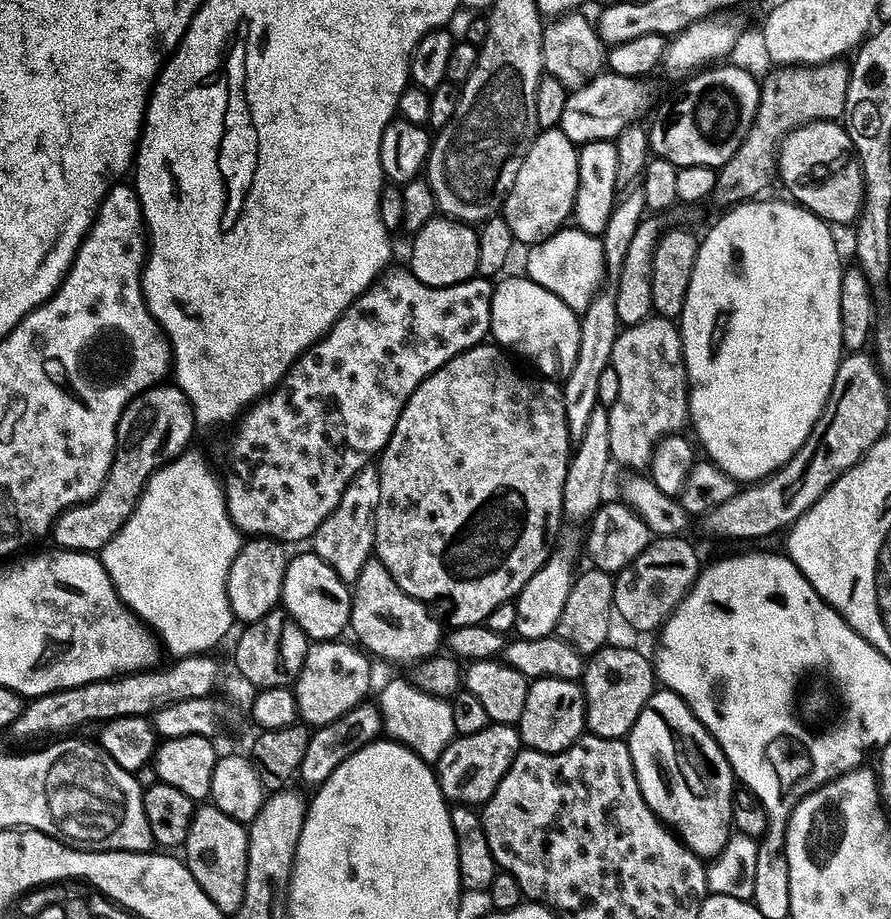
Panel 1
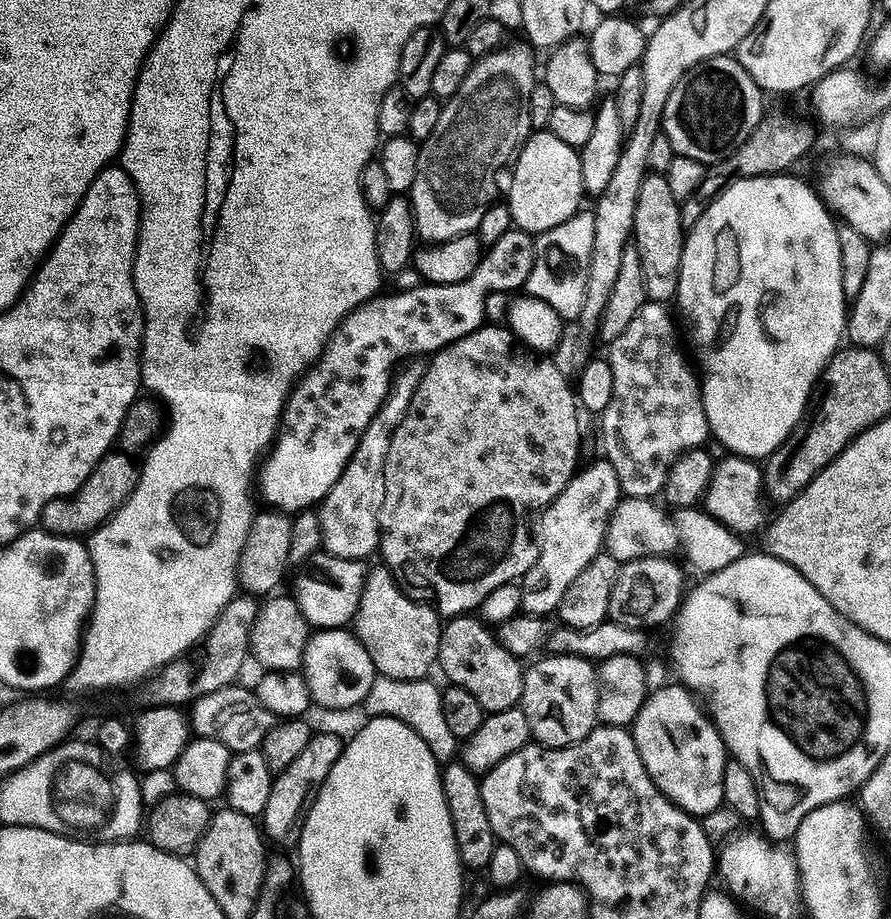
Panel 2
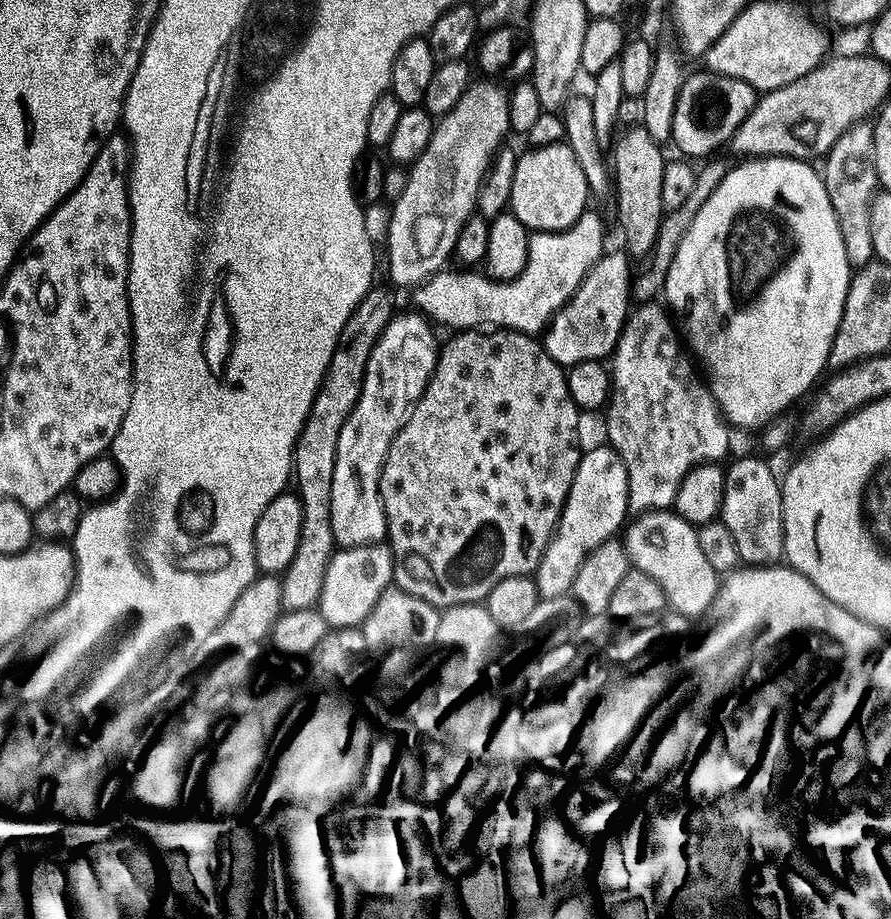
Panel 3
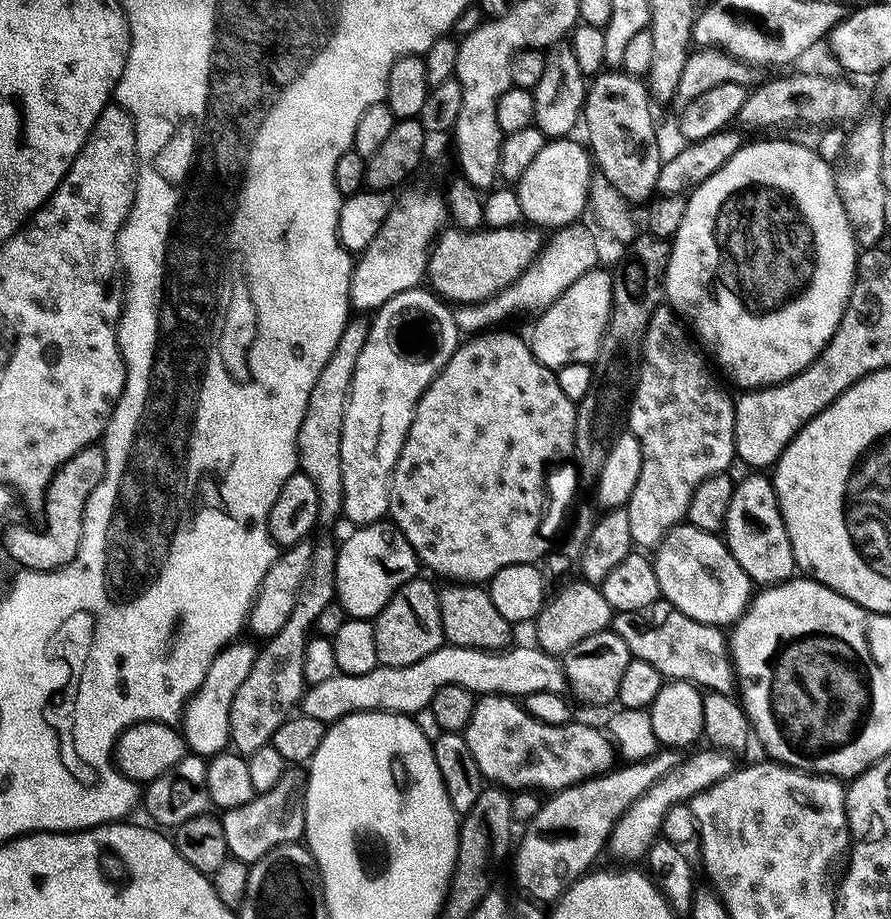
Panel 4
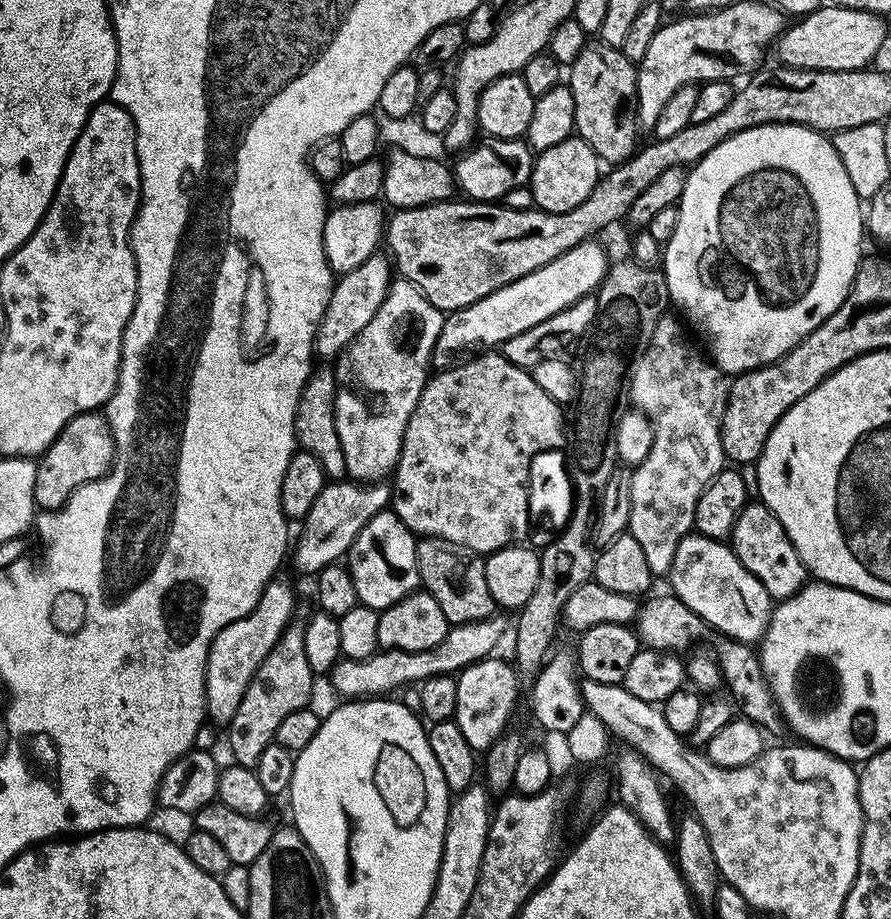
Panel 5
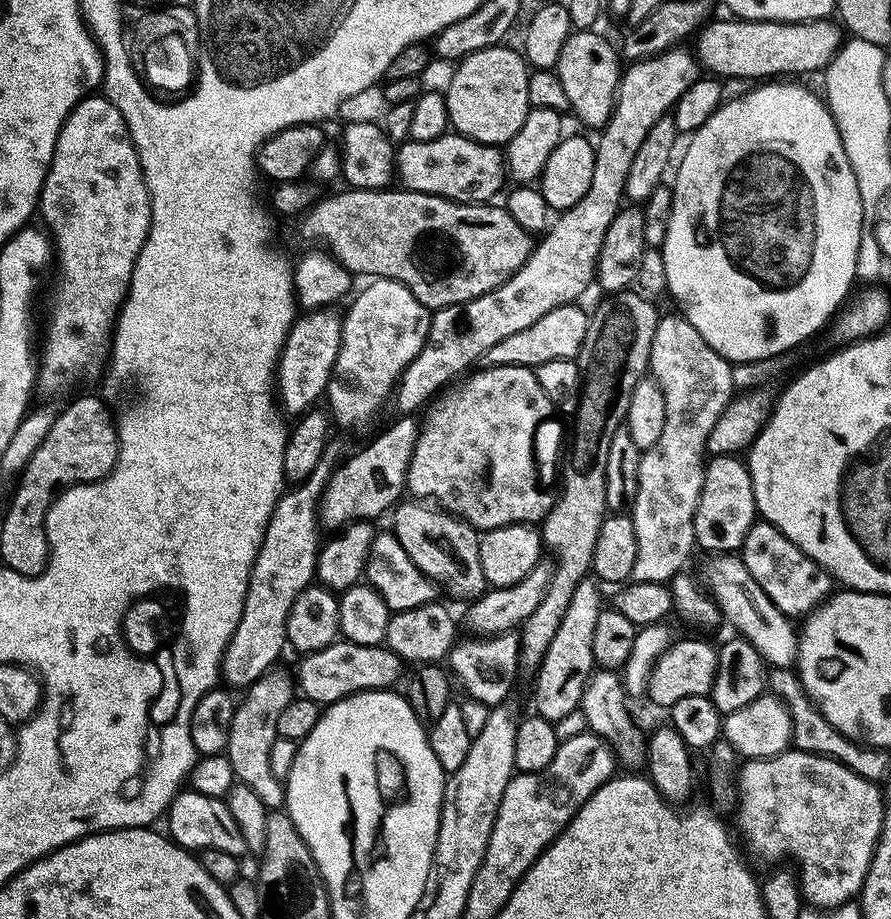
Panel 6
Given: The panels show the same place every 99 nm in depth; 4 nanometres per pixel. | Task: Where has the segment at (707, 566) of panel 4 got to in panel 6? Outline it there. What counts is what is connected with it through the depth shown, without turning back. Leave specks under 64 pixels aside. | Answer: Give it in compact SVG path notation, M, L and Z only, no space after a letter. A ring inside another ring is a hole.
M724 554L712 564L708 572L708 580L712 583L711 595L722 613L725 621L732 623L737 628L736 632L748 640L762 656L765 663L776 668L788 668L797 663L800 655L800 636L798 628L793 621L770 602L766 590L754 582L754 574L746 570L743 559L736 554Z

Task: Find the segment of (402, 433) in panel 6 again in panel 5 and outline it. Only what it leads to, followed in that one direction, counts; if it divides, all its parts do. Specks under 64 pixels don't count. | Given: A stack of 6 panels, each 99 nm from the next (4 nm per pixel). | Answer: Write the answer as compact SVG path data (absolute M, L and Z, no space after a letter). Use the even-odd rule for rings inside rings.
M360 482L325 483L318 498L312 504L310 514L302 522L304 533L300 536L300 545L296 548L296 568L300 572L319 574L325 568L333 567L344 556L351 553L358 534L366 530L370 521L385 511L393 503L394 492L387 483L376 482L365 486Z

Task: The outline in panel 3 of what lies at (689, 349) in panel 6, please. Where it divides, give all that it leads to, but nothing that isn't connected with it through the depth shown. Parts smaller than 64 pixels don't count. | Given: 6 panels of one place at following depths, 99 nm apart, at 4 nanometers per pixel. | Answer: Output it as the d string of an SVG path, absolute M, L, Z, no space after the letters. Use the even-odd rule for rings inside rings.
M641 303L629 315L628 325L624 327L620 344L610 364L614 391L606 409L607 443L615 448L622 460L626 462L626 470L630 478L628 511L632 514L671 509L675 505L678 490L686 474L690 474L690 470L694 470L700 464L727 461L728 451L732 448L733 429L721 412L720 404L712 393L711 387L706 383L705 377L703 375L700 377L696 373L696 368L692 365L693 357L686 351L681 333L674 320L672 325L671 319L673 320L673 317L663 303Z

